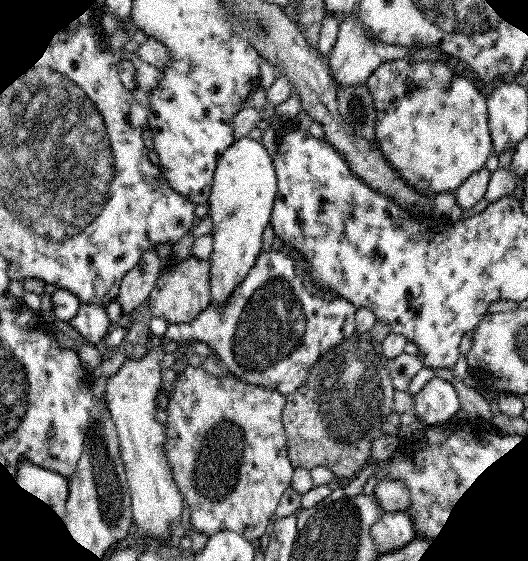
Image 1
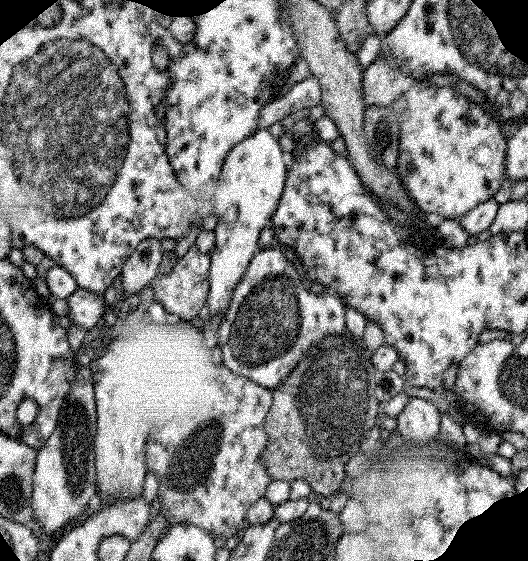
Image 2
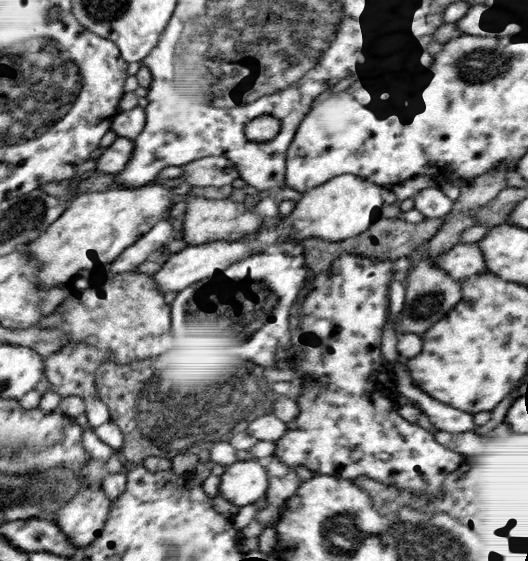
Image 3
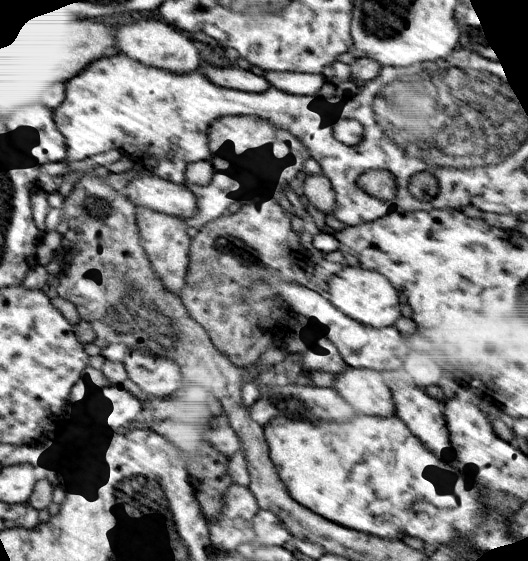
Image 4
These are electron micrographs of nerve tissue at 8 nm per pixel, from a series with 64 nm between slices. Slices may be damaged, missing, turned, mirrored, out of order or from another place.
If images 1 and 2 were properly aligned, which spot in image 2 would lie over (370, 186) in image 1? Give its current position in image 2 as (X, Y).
(380, 200)

